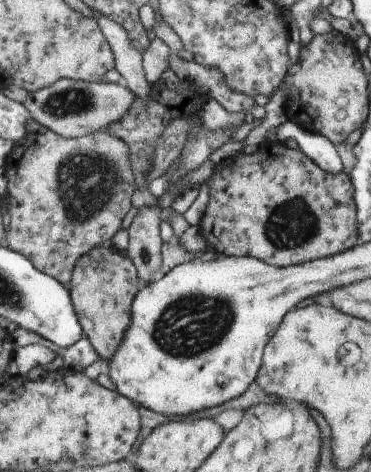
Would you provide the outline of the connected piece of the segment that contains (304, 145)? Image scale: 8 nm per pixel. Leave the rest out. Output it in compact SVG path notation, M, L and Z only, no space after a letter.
M286 123L283 125L281 137L291 135L297 142L298 148L304 153L306 158L316 163L316 166L328 172L328 174L338 174L342 172L342 164L338 152L330 141L316 132L306 131L295 127L294 124Z

